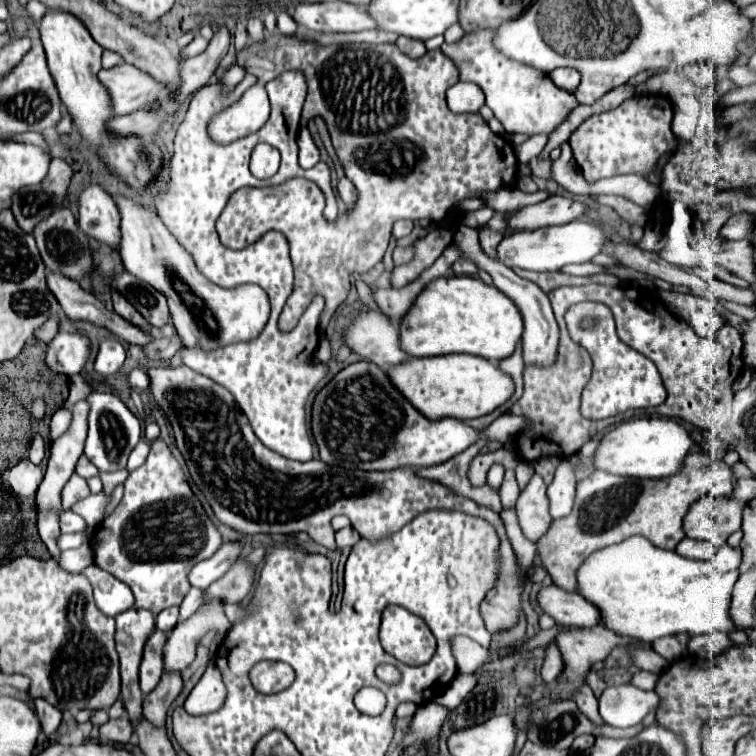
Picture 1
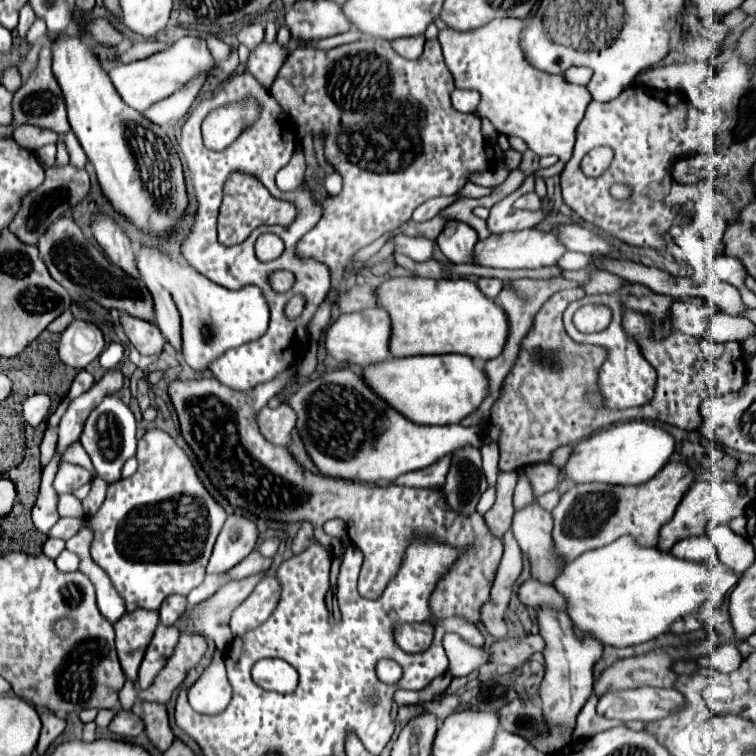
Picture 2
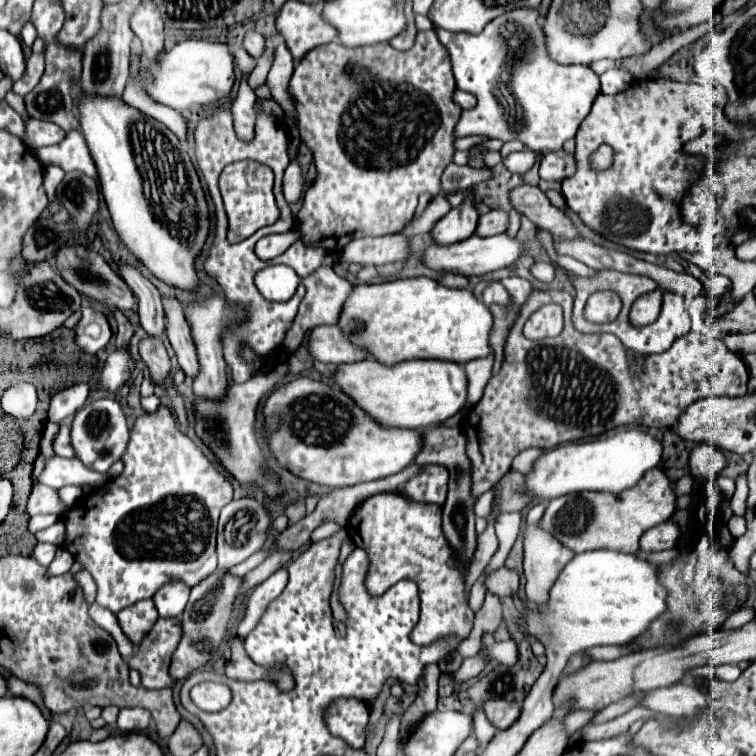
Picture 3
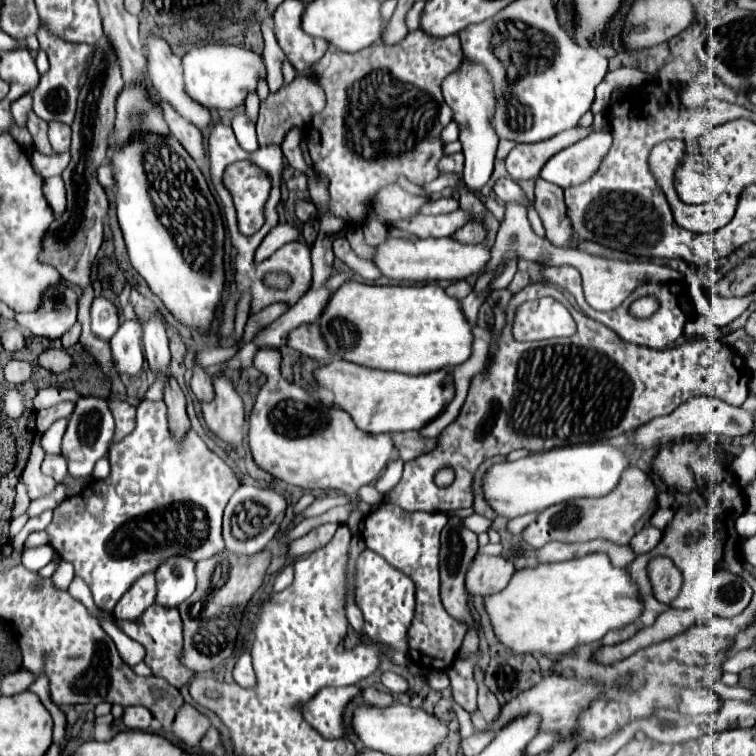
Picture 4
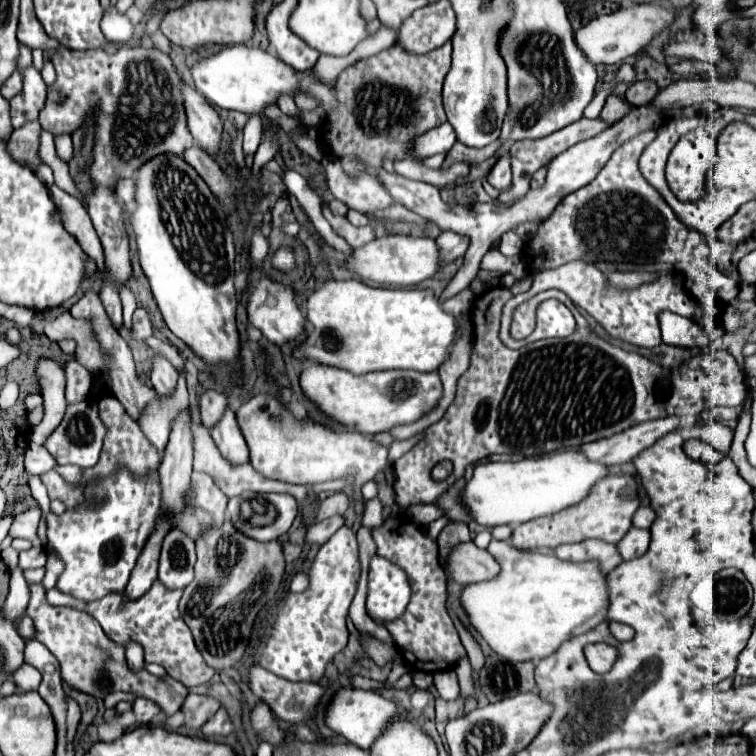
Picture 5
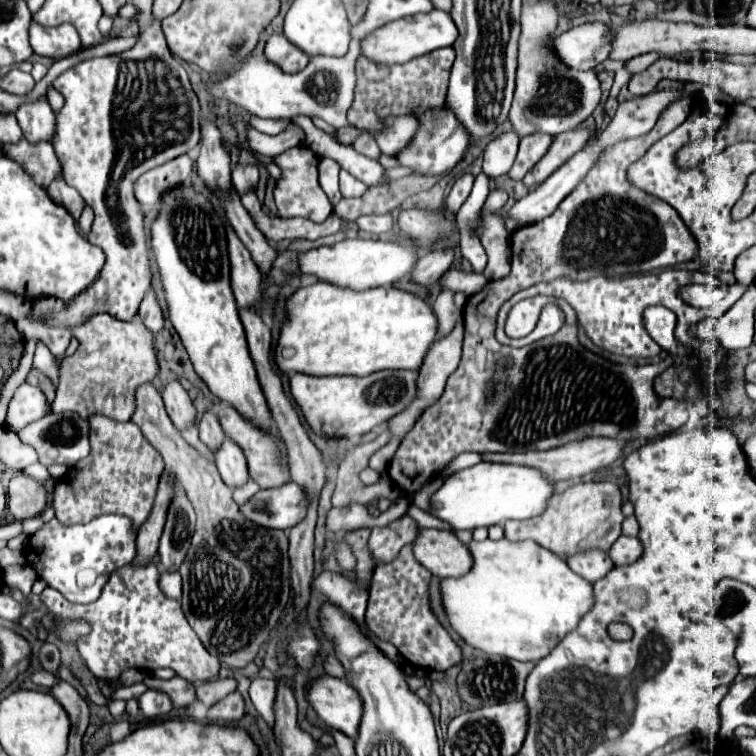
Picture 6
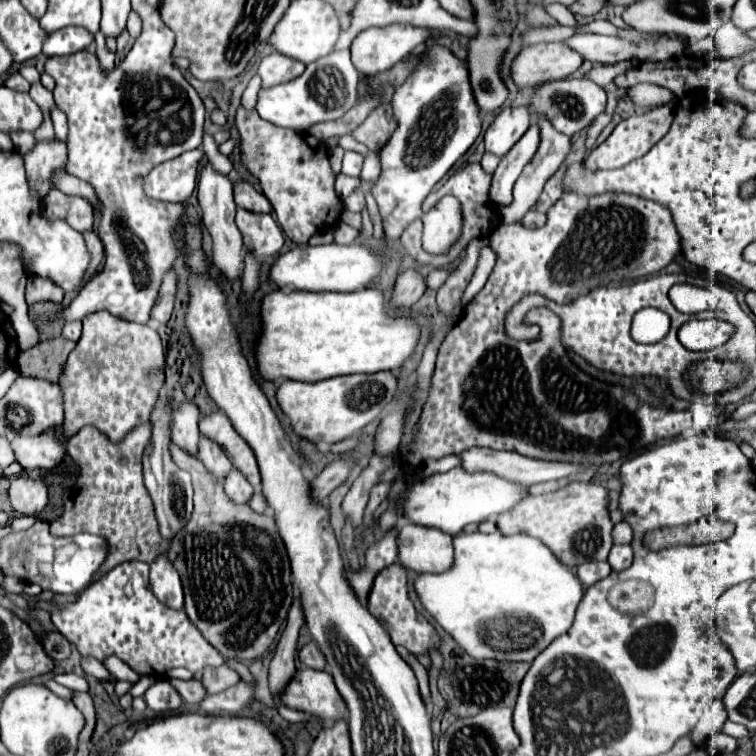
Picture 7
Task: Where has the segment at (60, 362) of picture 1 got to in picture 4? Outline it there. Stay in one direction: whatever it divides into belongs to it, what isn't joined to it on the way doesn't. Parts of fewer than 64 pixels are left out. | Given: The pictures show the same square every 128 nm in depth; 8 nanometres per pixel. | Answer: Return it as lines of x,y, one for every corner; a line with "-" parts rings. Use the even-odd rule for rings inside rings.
96,298
90,310
92,316
92,334
102,338
102,340
110,340
114,336
114,332
118,330
118,310
114,306
112,300
106,298

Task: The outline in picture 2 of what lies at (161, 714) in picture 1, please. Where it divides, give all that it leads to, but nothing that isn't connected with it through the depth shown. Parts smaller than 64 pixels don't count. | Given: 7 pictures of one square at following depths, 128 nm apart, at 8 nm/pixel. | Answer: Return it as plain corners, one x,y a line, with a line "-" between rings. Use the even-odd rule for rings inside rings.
182,634
172,658
164,666
164,670
156,676
154,684
138,694
140,700
144,702
158,702
166,704
172,696
172,692
184,682
186,674
190,668
198,664
198,660
206,652
206,638
204,636
190,636

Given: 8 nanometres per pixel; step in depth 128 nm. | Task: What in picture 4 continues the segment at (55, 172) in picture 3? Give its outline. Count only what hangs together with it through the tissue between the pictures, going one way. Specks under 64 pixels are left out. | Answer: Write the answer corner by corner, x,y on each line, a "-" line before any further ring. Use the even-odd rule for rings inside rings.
52,176
52,178
44,180
44,196
46,196
54,216
60,218
66,210
66,190
64,190
64,182
60,176

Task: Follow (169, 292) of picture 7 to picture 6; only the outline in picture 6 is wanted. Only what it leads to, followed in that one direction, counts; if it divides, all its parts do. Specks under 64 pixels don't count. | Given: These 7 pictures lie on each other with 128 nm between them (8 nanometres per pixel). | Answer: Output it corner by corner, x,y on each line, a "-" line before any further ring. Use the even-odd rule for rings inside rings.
152,290
144,296
144,300
142,300
140,308
138,308
138,316
140,316
140,320
144,322
144,326
152,334
156,334
164,326
164,316
162,316
162,310
160,310
158,300
156,300
156,296
154,296

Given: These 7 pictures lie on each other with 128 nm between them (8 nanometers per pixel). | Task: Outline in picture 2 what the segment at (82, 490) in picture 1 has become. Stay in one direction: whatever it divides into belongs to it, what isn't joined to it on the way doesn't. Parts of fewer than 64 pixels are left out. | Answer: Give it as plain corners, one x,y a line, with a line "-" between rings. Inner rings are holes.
64,462
64,464
60,464
60,468
56,472
54,490
58,494
72,494
74,490
78,490
80,486
84,486
90,480
92,480
92,476
84,468

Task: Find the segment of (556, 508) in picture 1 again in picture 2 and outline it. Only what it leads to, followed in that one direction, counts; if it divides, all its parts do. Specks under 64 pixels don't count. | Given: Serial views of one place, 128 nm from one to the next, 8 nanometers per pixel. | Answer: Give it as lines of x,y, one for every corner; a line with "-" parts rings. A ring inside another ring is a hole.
554,488
552,492
546,492
544,496
540,496
538,498
538,504
542,506
542,508
546,508
548,512
552,512
552,508
556,508
556,502
560,502
560,488

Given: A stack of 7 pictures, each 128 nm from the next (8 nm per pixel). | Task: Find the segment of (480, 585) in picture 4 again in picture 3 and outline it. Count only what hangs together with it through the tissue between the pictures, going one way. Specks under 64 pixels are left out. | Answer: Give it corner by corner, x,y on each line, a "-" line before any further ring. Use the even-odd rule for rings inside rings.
500,568
496,572
492,572
486,580
486,588
488,592
496,594
496,596
516,596
520,590
520,578
514,570
508,568

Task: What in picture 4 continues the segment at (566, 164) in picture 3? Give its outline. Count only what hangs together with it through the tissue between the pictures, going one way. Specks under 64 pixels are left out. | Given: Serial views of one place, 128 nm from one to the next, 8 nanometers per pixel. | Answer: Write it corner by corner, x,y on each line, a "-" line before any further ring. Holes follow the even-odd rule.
595,120
592,125
590,136
554,154
544,164
539,176
552,184
558,184
560,188
588,180
596,172
600,160
610,150
613,141
609,132
595,133

